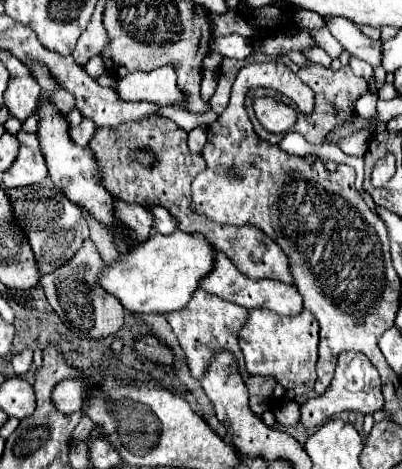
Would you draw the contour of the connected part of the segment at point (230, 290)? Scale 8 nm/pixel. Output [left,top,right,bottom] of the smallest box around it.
[200,249,302,315]

